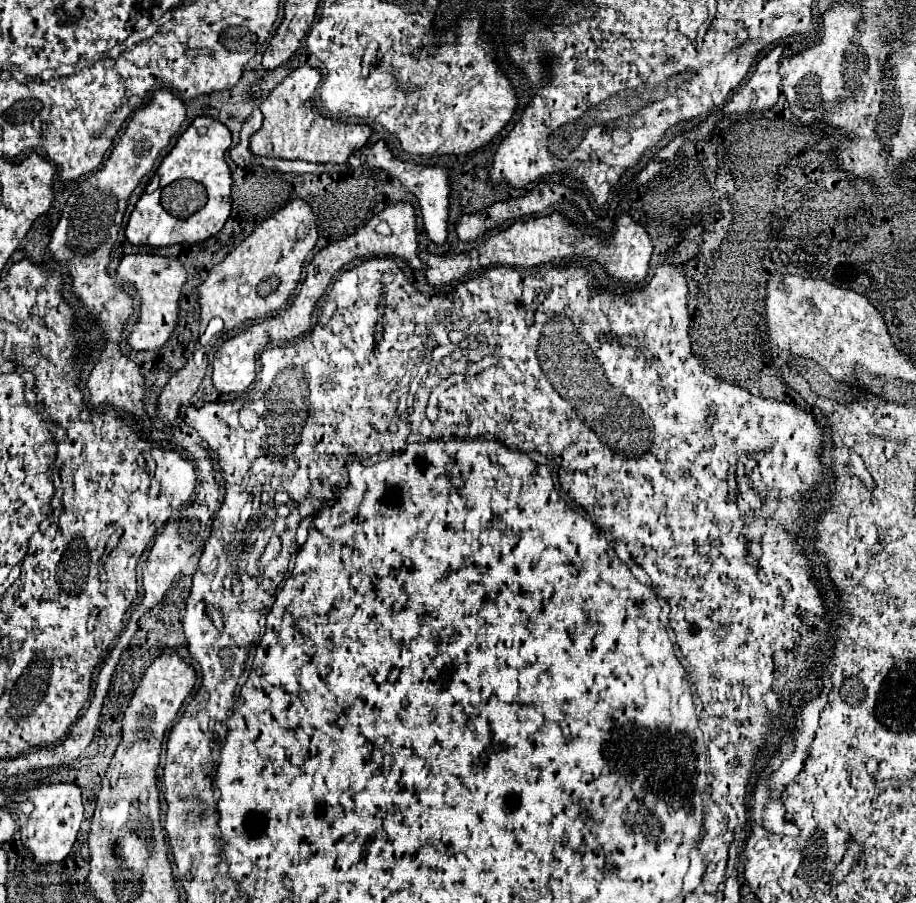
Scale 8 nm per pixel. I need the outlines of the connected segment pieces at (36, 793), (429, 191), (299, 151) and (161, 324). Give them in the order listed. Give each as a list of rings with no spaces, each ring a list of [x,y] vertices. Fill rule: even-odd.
[[[45,783],[33,789],[25,789],[25,795],[35,805],[29,817],[21,815],[21,841],[33,853],[37,863],[59,863],[63,861],[77,837],[79,825],[83,821],[81,789],[73,783]]]
[[[379,139],[371,145],[365,145],[361,149],[361,155],[365,159],[365,163],[369,165],[377,165],[383,171],[387,171],[391,177],[399,179],[403,183],[403,187],[407,191],[411,191],[419,205],[421,205],[421,213],[423,213],[423,221],[425,221],[425,229],[427,229],[427,237],[435,243],[441,245],[447,239],[447,221],[449,221],[449,197],[451,197],[451,179],[449,179],[449,169],[439,167],[439,165],[413,165],[413,163],[405,163],[401,159],[397,159],[389,147],[385,139]]]
[[[301,65],[295,71],[291,71],[271,93],[269,97],[261,103],[261,111],[263,111],[263,125],[257,133],[251,135],[251,153],[253,155],[261,155],[261,157],[279,157],[279,159],[301,159],[301,161],[311,161],[311,163],[345,163],[347,157],[355,151],[361,149],[369,135],[371,135],[371,127],[369,125],[353,125],[353,123],[333,123],[327,117],[319,115],[319,113],[311,113],[311,109],[303,109],[301,103],[305,103],[305,95],[313,95],[317,85],[321,81],[321,73],[319,69],[311,67],[311,65]]]
[[[131,253],[125,255],[117,267],[117,275],[121,281],[129,281],[135,285],[135,291],[141,295],[141,319],[129,335],[129,345],[135,351],[141,349],[159,349],[173,335],[179,321],[179,299],[181,289],[187,281],[185,267],[173,257],[161,257],[153,253]]]

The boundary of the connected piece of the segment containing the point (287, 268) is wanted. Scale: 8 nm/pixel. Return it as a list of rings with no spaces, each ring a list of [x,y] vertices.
[[[293,199],[275,215],[259,223],[235,251],[211,269],[207,281],[199,285],[201,321],[205,323],[213,317],[221,317],[225,329],[233,329],[247,321],[277,313],[297,287],[303,261],[317,243],[319,235],[315,219],[317,217],[307,201]]]

